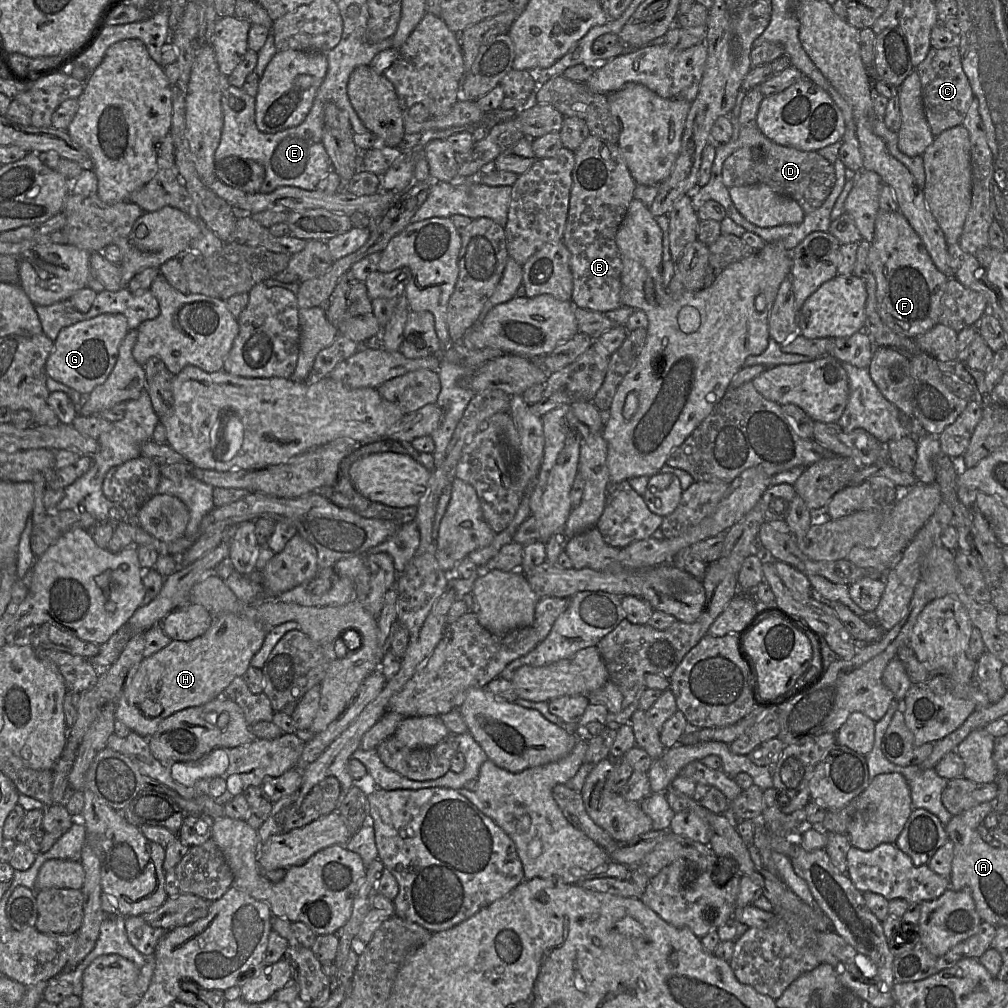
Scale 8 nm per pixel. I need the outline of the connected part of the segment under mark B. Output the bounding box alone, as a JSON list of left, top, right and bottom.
[562,135,637,313]

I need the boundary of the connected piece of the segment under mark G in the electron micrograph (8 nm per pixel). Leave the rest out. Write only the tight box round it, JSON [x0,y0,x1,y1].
[46,313,129,396]

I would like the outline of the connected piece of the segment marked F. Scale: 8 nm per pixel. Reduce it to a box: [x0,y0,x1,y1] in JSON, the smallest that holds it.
[867,211,949,339]

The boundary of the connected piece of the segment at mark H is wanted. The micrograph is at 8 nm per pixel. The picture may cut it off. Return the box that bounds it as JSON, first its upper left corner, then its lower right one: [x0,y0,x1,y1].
[115,613,267,738]

